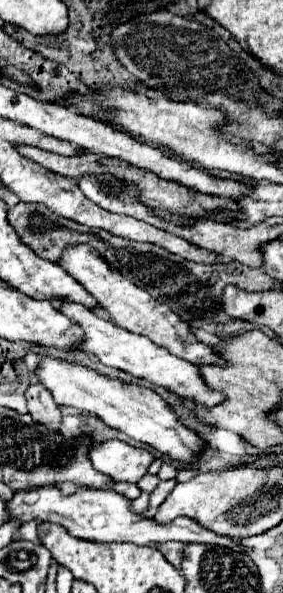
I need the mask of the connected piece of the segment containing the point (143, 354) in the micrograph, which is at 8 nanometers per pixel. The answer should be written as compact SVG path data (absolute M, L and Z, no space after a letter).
M54 299L54 305L62 315L72 319L84 331L84 337L78 343L78 347L82 351L86 351L86 353L96 355L104 365L126 371L126 373L130 373L134 377L144 377L150 383L166 387L168 391L180 395L180 397L190 397L190 399L194 399L196 403L200 403L204 407L214 407L214 405L222 403L222 395L216 393L216 391L210 391L204 385L204 381L200 377L200 371L198 371L198 367L194 363L188 363L186 359L170 355L168 351L154 345L150 339L146 339L142 335L136 335L136 333L130 333L126 329L116 327L112 321L102 319L92 309L80 307L80 303L72 303L68 299Z

